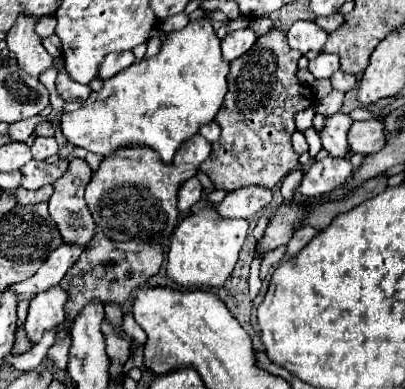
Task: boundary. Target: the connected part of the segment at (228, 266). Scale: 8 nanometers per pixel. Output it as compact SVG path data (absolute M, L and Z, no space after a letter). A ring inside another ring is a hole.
M203 208L197 214L185 216L171 238L167 254L167 274L173 282L189 286L223 286L235 268L241 246L247 238L247 220L223 218L215 208Z

